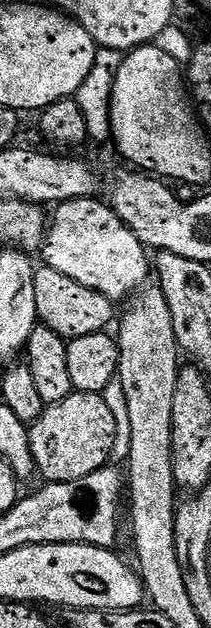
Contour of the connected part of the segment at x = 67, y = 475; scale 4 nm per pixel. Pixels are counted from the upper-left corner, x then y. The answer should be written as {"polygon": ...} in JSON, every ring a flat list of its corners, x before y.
{"polygon":[[73,391,61,403,46,406,29,432,31,458,35,460,38,476,43,476,47,483,73,483,85,479,85,475,93,475,93,471,108,468,115,451,117,419,113,419,113,411,109,411,109,403,105,403,101,393]]}

